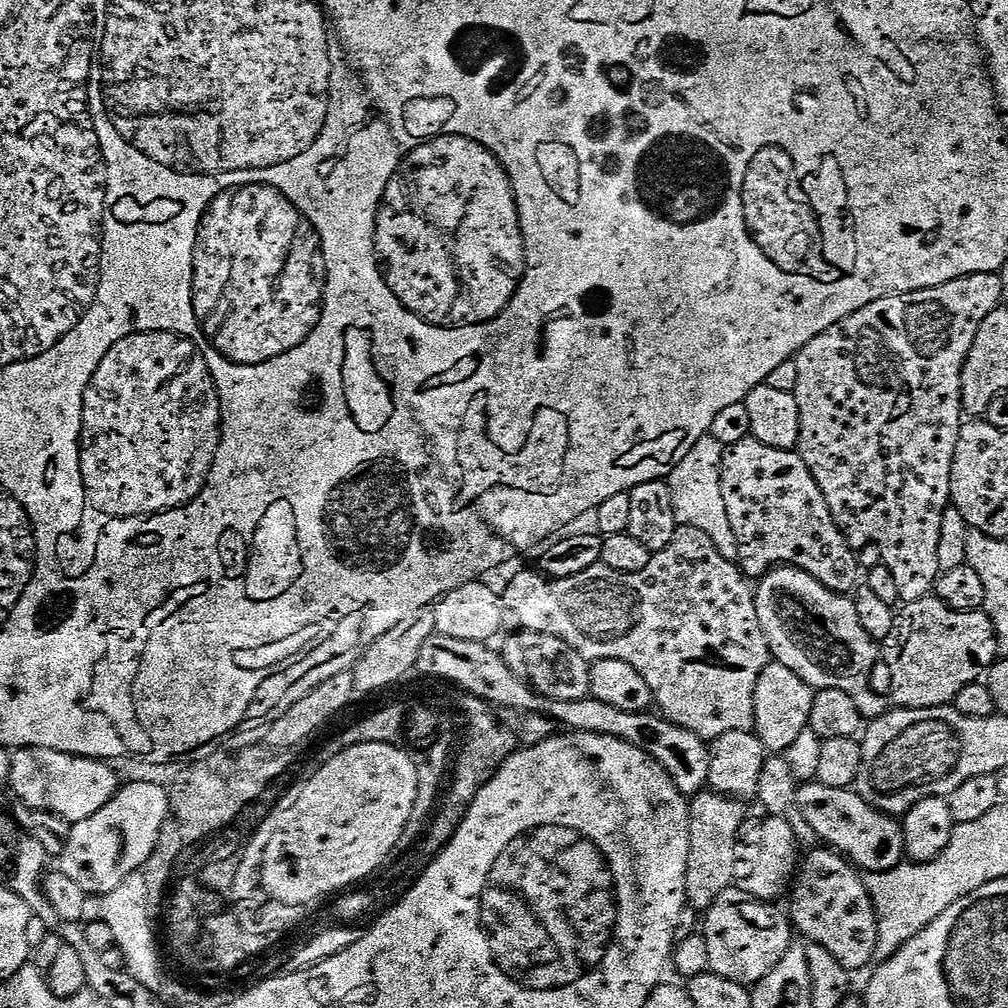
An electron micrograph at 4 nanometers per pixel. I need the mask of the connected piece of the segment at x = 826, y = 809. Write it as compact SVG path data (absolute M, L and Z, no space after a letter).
M804 782L796 789L794 807L801 812L816 837L851 861L861 873L888 872L905 859L901 821L870 807L854 790Z

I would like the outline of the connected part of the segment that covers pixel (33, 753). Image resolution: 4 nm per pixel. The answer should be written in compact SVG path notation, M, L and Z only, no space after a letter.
M22 748L12 757L10 788L21 805L41 812L53 812L64 820L75 822L98 814L102 806L116 797L122 780L116 777L112 768L115 767L111 763L99 758L55 752L52 748Z

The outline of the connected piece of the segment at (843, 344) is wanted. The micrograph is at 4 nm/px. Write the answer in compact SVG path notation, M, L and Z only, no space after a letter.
M987 272L963 276L954 282L946 282L942 286L926 290L883 296L870 302L870 306L862 306L862 310L842 318L837 324L830 326L810 342L806 342L803 349L794 357L798 366L798 386L795 394L798 414L802 418L802 435L798 445L800 456L808 468L816 468L814 482L818 482L828 504L840 504L840 508L844 508L844 492L848 492L848 504L852 504L852 508L868 508L868 520L872 520L870 538L880 552L881 561L890 570L890 574L894 574L894 582L898 582L898 594L904 602L920 600L929 595L935 589L936 580L941 573L938 564L938 540L942 531L943 514L950 507L952 498L950 470L954 462L954 450L962 420L960 372L964 369L970 346L974 346L974 334L978 334L978 326L982 326L982 318L986 318L986 314L990 314L995 308L1001 307L1000 299L1004 295L999 275Z

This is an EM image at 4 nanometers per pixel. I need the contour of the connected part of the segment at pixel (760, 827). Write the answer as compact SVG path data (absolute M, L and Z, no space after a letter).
M764 816L745 827L733 845L732 875L737 888L756 900L774 902L787 891L796 872L797 841L785 817Z

